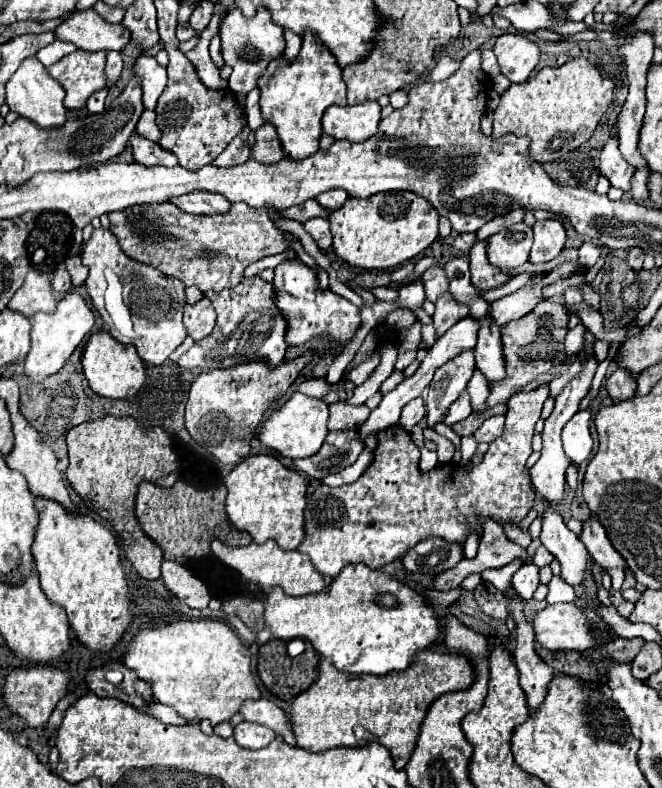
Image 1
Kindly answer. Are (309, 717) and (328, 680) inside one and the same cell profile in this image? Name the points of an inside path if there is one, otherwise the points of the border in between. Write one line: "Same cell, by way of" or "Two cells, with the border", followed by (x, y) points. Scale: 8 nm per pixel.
Same cell, by way of (312, 719)

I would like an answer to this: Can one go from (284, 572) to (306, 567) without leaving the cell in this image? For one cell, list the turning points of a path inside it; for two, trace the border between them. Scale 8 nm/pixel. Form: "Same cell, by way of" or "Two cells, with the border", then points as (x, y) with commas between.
Same cell, by way of (295, 571)

